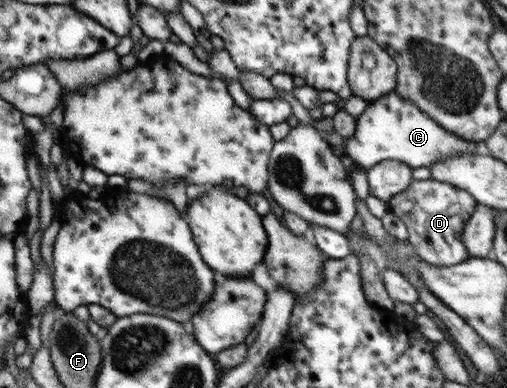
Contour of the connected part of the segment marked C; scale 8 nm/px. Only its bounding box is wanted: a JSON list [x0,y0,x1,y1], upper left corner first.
[342,90,476,170]

